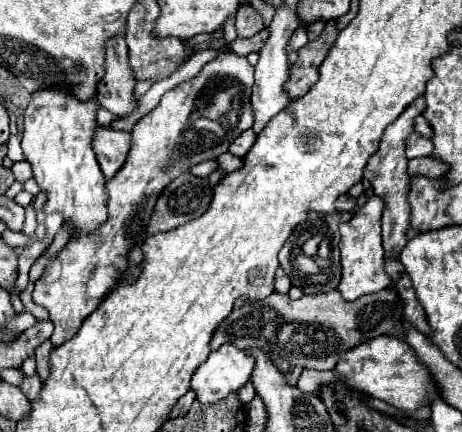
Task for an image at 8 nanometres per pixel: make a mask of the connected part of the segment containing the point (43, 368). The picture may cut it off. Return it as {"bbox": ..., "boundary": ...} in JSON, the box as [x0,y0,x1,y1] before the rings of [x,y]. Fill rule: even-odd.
{"bbox":[36,341,52,381],"boundary":[[[44,341],[38,349],[36,349],[36,373],[42,381],[48,379],[50,375],[50,351],[52,351],[52,343]]]}

